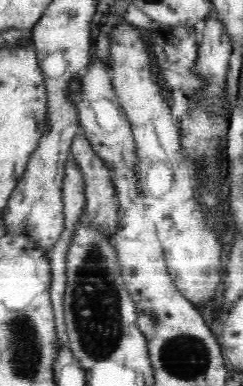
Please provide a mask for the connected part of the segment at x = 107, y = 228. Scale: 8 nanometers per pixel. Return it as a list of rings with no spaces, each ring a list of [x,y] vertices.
[[[80,130],[72,140],[70,154],[79,161],[87,184],[85,194],[88,201],[82,220],[87,223],[89,231],[99,231],[101,237],[110,242],[119,234],[121,222],[121,207],[116,196],[117,186],[112,182],[112,165],[96,153],[83,130]]]

